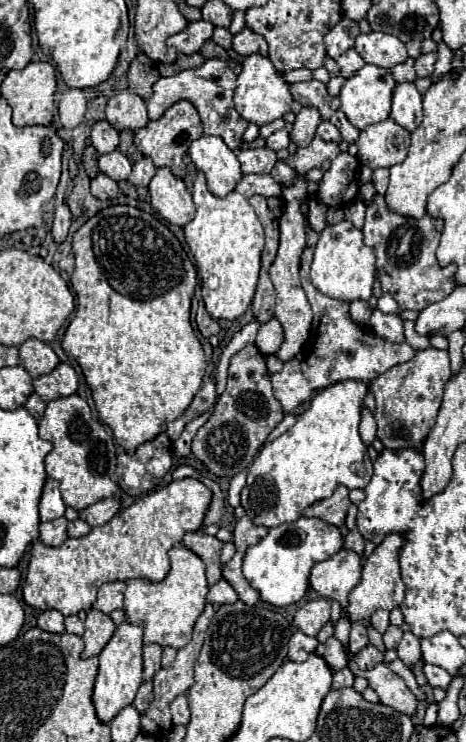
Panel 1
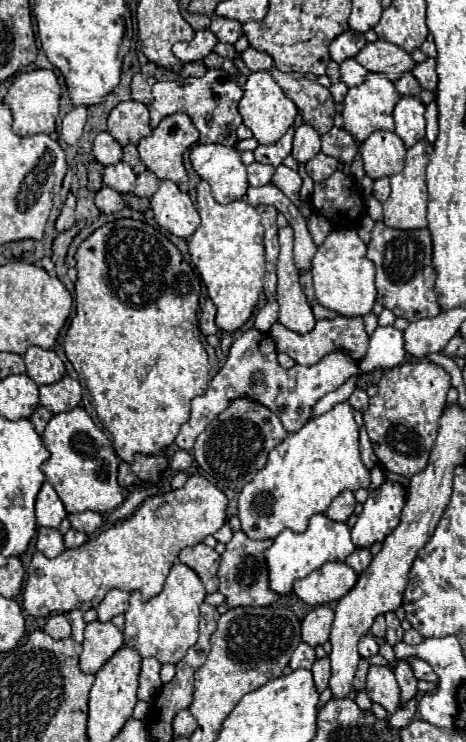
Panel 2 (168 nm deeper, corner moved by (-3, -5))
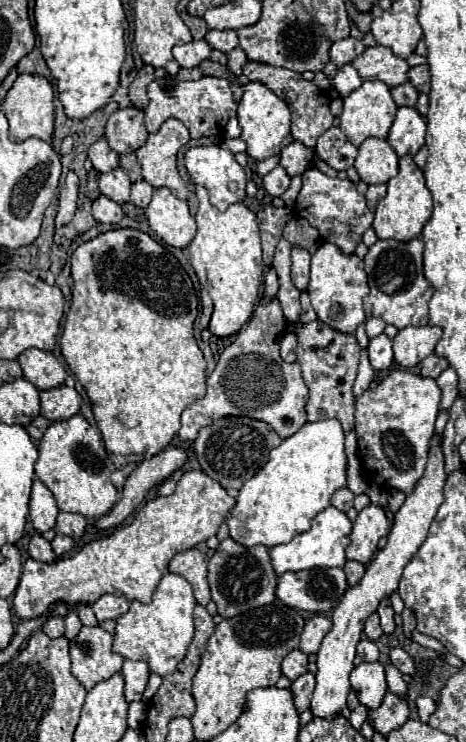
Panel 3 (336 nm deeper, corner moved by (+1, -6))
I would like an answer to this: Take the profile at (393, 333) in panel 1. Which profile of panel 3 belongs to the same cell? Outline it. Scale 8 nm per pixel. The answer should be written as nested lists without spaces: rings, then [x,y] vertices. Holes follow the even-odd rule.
[[[380,334],[380,336],[372,338],[370,344],[368,344],[368,356],[370,356],[370,364],[376,372],[388,370],[394,362],[392,340],[386,334]]]

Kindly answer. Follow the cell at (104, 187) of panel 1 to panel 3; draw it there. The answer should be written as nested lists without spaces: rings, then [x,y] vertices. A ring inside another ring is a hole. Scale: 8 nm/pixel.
[[[98,196],[92,202],[92,214],[94,214],[96,222],[110,222],[110,224],[116,224],[124,218],[120,204],[116,204],[114,200],[110,200],[106,196]]]

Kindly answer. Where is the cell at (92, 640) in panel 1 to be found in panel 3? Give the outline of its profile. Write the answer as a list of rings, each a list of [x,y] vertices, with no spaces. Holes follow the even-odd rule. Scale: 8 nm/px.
[[[82,626],[80,634],[70,642],[72,674],[90,690],[100,680],[122,670],[124,658],[112,652],[112,634],[100,626]]]

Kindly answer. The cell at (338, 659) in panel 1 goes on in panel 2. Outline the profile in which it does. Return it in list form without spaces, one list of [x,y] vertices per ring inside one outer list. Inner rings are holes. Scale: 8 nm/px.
[[[328,657],[324,659],[318,659],[312,667],[312,675],[314,675],[314,685],[316,685],[316,691],[322,693],[326,687],[328,687],[328,679],[330,679],[330,663],[328,663]]]

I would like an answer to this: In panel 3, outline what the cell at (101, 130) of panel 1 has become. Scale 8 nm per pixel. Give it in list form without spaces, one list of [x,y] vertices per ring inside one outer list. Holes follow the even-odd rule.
[[[102,138],[98,142],[94,142],[88,150],[88,158],[92,160],[92,166],[98,170],[98,172],[110,172],[118,166],[118,154],[108,146],[108,142]]]

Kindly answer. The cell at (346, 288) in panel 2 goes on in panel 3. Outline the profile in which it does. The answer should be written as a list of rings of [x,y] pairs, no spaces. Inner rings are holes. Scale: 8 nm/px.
[[[324,242],[312,256],[308,294],[318,318],[340,332],[354,332],[360,322],[366,320],[362,298],[368,294],[368,278],[364,262],[356,254],[344,254],[332,242]]]

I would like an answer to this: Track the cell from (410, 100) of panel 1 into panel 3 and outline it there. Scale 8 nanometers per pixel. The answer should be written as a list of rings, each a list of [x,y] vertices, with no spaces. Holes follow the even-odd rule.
[[[402,106],[396,112],[394,124],[388,134],[390,146],[396,150],[398,156],[414,156],[420,146],[424,146],[426,136],[426,122],[416,108]]]

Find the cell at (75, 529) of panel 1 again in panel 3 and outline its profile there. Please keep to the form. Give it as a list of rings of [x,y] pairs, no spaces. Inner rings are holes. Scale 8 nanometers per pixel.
[[[58,534],[58,536],[52,540],[52,548],[54,548],[56,556],[62,556],[64,552],[72,550],[72,546],[74,546],[74,540],[72,540],[70,536],[64,536],[64,534]]]

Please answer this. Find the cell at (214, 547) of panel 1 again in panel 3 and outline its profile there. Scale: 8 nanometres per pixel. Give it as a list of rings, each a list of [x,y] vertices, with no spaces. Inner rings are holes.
[[[198,548],[178,552],[172,558],[168,570],[184,576],[192,584],[198,604],[202,604],[202,606],[208,604],[208,600],[210,600],[210,588],[208,588],[208,580],[206,580],[208,556],[204,552],[200,552]]]

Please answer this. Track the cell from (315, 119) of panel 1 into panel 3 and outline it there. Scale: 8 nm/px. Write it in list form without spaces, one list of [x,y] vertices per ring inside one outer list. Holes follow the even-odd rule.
[[[296,140],[280,150],[280,164],[286,168],[288,176],[302,174],[304,170],[308,170],[308,166],[312,164],[312,158],[314,158],[314,150]]]

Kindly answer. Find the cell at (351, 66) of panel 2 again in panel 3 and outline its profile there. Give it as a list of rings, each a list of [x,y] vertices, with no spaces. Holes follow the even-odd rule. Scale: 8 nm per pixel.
[[[352,64],[340,66],[334,80],[332,80],[332,84],[340,92],[340,96],[348,96],[352,90],[360,88],[362,82],[364,82],[364,78],[358,74],[358,70]]]

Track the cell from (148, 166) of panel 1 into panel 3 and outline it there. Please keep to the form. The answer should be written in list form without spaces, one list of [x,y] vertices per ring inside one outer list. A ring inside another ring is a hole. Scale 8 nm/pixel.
[[[140,180],[140,182],[134,182],[132,184],[132,196],[130,196],[130,202],[134,206],[140,206],[140,208],[146,208],[152,200],[152,194],[154,194],[154,188],[146,182],[146,180]]]

